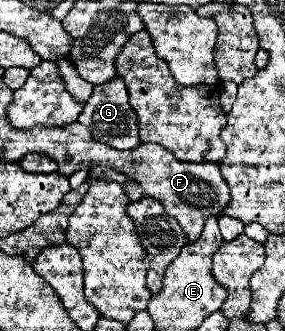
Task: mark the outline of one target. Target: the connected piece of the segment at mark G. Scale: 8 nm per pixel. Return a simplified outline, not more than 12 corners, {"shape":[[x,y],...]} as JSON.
{"shape":[[120,76],[94,86],[78,122],[116,150],[140,144]]}

